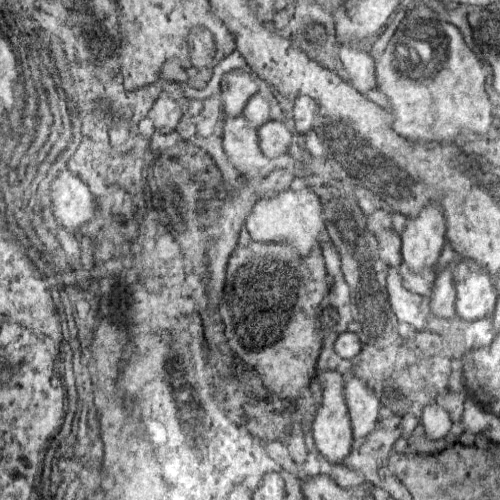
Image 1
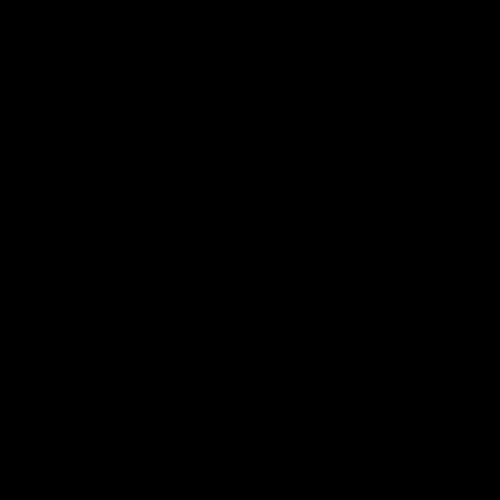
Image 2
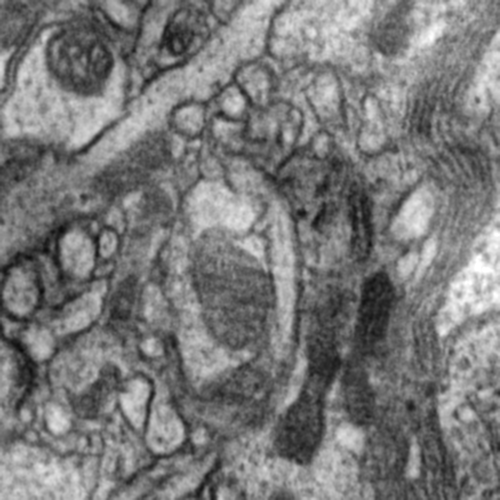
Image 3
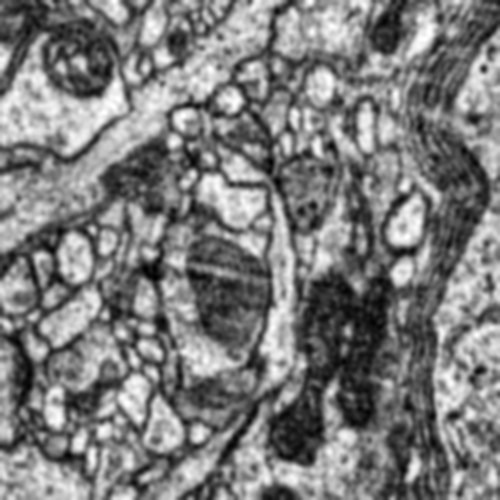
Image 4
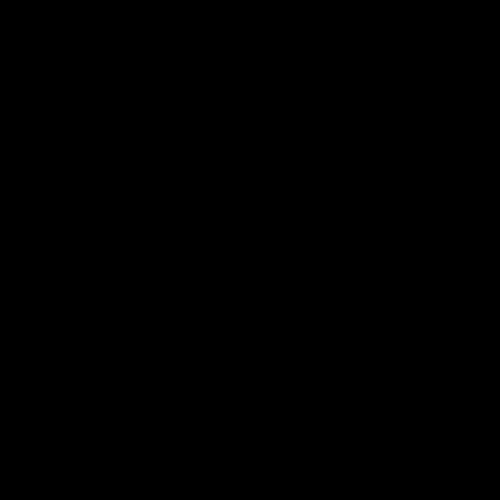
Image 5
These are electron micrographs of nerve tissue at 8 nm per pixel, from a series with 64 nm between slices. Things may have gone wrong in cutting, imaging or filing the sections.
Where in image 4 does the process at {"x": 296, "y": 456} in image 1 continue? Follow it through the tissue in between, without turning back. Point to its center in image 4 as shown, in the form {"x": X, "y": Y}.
{"x": 198, "y": 433}

